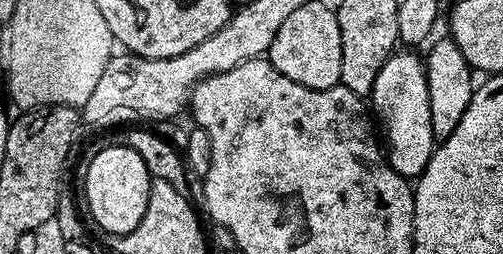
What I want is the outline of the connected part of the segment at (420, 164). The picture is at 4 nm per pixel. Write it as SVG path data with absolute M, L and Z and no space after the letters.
M414 51L402 52L406 53L391 53L384 67L380 67L380 75L376 75L376 83L368 97L386 132L384 145L388 150L390 166L404 178L417 179L428 167L430 156L436 148L436 138L432 131L432 107L423 58L417 57Z

